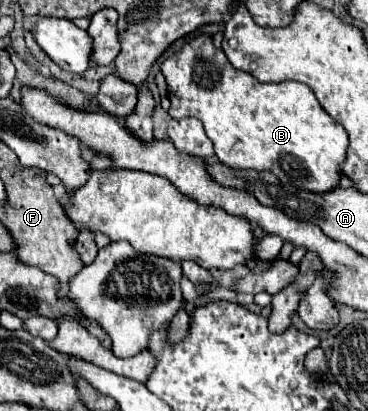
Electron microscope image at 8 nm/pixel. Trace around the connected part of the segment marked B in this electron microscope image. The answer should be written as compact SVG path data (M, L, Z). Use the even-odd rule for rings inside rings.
M199 35L181 51L171 55L163 65L161 71L169 85L169 99L171 109L169 115L173 119L195 117L203 123L207 137L215 145L215 155L219 161L231 169L255 169L255 171L271 171L279 177L281 183L293 185L311 193L329 193L339 187L341 167L347 159L349 149L349 135L347 131L333 121L311 89L303 83L285 81L285 83L259 83L249 73L243 73L229 65L223 49L217 49L209 35Z

